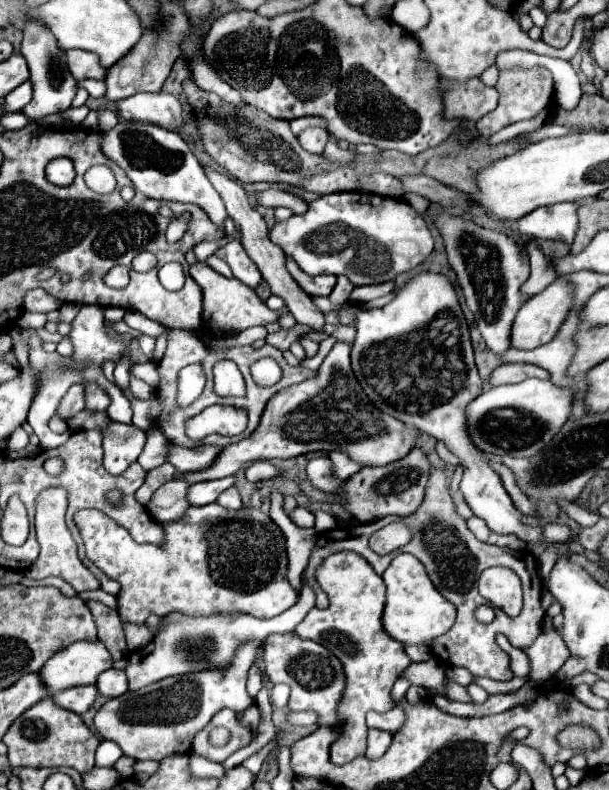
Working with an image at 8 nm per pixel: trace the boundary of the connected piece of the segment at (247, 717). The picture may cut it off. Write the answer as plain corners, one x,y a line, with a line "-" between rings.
257,705
247,707
247,709
241,713
239,721
241,721
241,725
243,725
245,729
255,731
255,729
257,729
257,725
259,725
259,707
257,707

